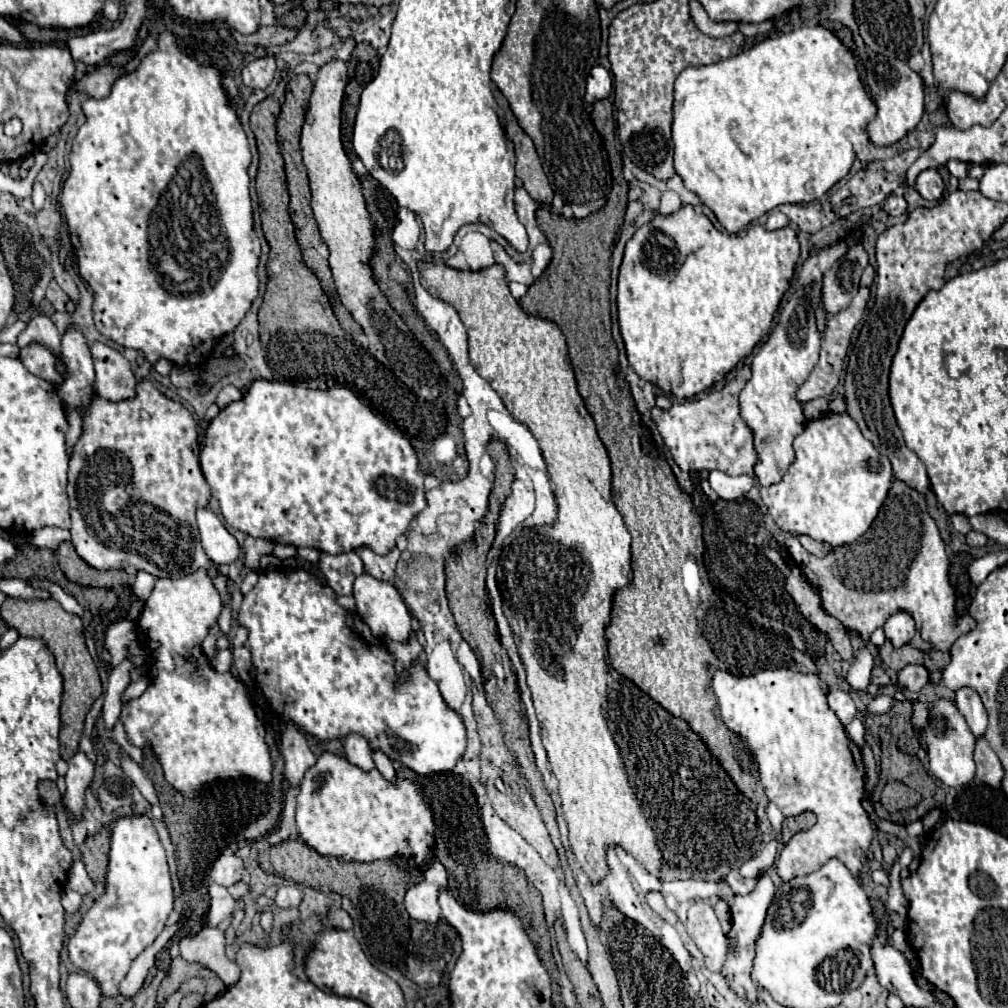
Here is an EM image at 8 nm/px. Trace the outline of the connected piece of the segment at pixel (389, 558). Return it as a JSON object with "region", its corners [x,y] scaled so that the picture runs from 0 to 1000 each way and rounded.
{"region":[[[355,544],[353,550],[357,552],[363,569],[367,569],[375,575],[391,577],[391,563],[393,563],[393,556],[397,552],[395,544],[389,544],[383,552],[375,552],[373,548],[367,548],[367,544]]]}

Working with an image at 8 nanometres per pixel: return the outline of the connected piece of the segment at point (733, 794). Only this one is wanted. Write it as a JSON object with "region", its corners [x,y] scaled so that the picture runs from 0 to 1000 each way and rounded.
{"region":[[[419,258],[419,260],[415,260],[415,266],[417,266],[419,284],[421,286],[425,284],[427,292],[433,290],[435,296],[438,296],[440,300],[448,302],[452,306],[452,310],[456,312],[456,317],[460,319],[460,323],[464,327],[466,359],[470,361],[474,371],[478,375],[482,375],[486,379],[486,383],[494,389],[494,393],[498,395],[498,399],[504,405],[504,409],[512,417],[516,417],[530,431],[530,435],[534,437],[534,440],[538,444],[538,452],[540,452],[546,476],[552,482],[552,500],[554,500],[552,516],[548,520],[528,522],[528,524],[518,526],[516,536],[508,536],[508,540],[498,546],[494,562],[492,562],[492,575],[494,575],[494,585],[498,589],[500,611],[502,611],[502,615],[504,615],[504,619],[508,623],[508,629],[510,629],[510,635],[512,635],[512,641],[514,641],[514,649],[516,649],[518,659],[522,663],[522,677],[524,677],[524,683],[528,687],[528,696],[530,696],[532,710],[534,710],[534,716],[536,716],[538,738],[542,742],[548,768],[556,776],[554,788],[556,788],[558,806],[560,806],[560,812],[562,812],[562,817],[563,817],[565,839],[567,839],[573,855],[577,857],[579,865],[583,867],[583,871],[587,875],[593,875],[601,867],[601,847],[599,845],[601,845],[603,837],[615,837],[617,841],[621,841],[633,855],[637,855],[641,859],[641,863],[645,867],[649,867],[655,873],[698,871],[698,873],[712,875],[726,861],[730,861],[730,853],[732,853],[732,861],[734,861],[736,855],[740,855],[746,849],[750,849],[754,839],[756,839],[756,831],[758,831],[758,835],[760,835],[760,831],[764,831],[764,833],[768,831],[768,821],[764,819],[764,813],[762,813],[758,802],[756,800],[750,802],[744,796],[744,792],[738,794],[738,788],[728,780],[726,772],[720,768],[720,764],[714,760],[714,756],[706,750],[706,746],[700,742],[696,732],[677,712],[667,710],[663,704],[659,704],[653,696],[649,696],[635,683],[619,681],[619,673],[605,661],[603,647],[601,647],[599,621],[603,621],[603,617],[605,617],[609,585],[623,581],[625,573],[627,573],[627,563],[625,563],[625,536],[627,534],[625,534],[625,530],[623,530],[623,526],[619,522],[619,516],[617,516],[615,508],[611,506],[611,502],[605,496],[605,472],[607,472],[605,456],[603,456],[599,440],[593,435],[591,421],[589,421],[587,413],[583,411],[583,407],[579,405],[579,397],[575,395],[575,391],[571,387],[569,367],[567,367],[567,361],[565,361],[565,355],[563,355],[563,345],[562,345],[560,333],[558,333],[556,325],[548,317],[526,313],[514,304],[514,300],[508,296],[508,292],[504,288],[500,266],[496,262],[488,262],[488,264],[480,266],[480,268],[468,270],[468,268],[452,268],[452,266],[446,266],[442,262],[429,262],[429,260],[421,260]]]}

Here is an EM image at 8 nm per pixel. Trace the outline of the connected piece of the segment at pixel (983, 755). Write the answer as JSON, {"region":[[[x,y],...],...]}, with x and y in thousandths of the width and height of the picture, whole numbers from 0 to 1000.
{"region":[[[976,732],[968,734],[968,744],[966,744],[966,756],[968,756],[968,770],[980,778],[990,782],[996,772],[996,762],[982,738]]]}

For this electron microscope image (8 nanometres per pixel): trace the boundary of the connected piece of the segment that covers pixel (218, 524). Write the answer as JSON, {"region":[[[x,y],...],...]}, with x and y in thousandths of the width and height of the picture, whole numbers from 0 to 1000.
{"region":[[[206,504],[196,506],[196,524],[198,524],[202,548],[210,558],[220,562],[236,556],[238,542],[234,534],[224,526],[220,516],[214,510],[210,510]]]}

